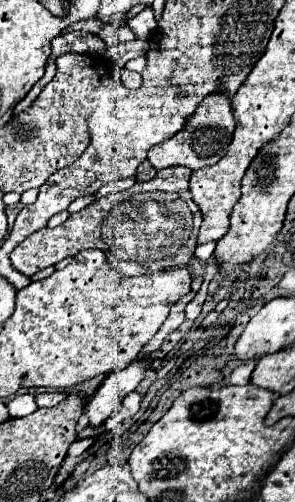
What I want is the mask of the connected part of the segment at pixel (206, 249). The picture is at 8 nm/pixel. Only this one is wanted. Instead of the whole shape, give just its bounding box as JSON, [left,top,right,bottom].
[195,241,217,263]

